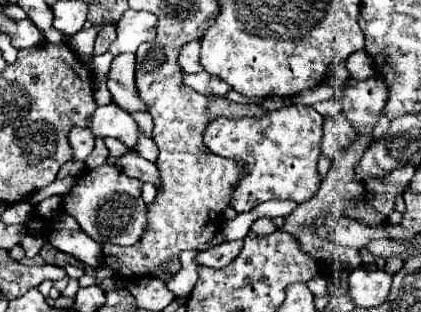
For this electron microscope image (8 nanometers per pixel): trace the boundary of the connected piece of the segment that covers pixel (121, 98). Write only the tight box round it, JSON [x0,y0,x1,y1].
[107,54,147,110]

